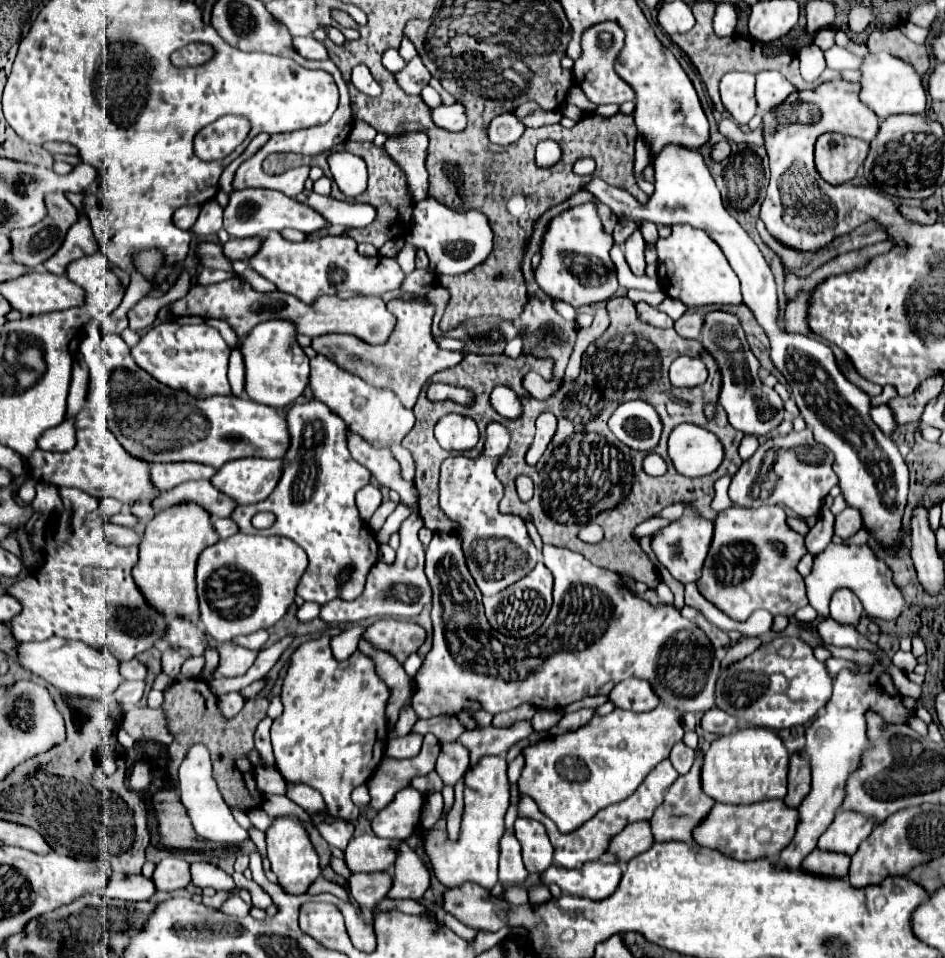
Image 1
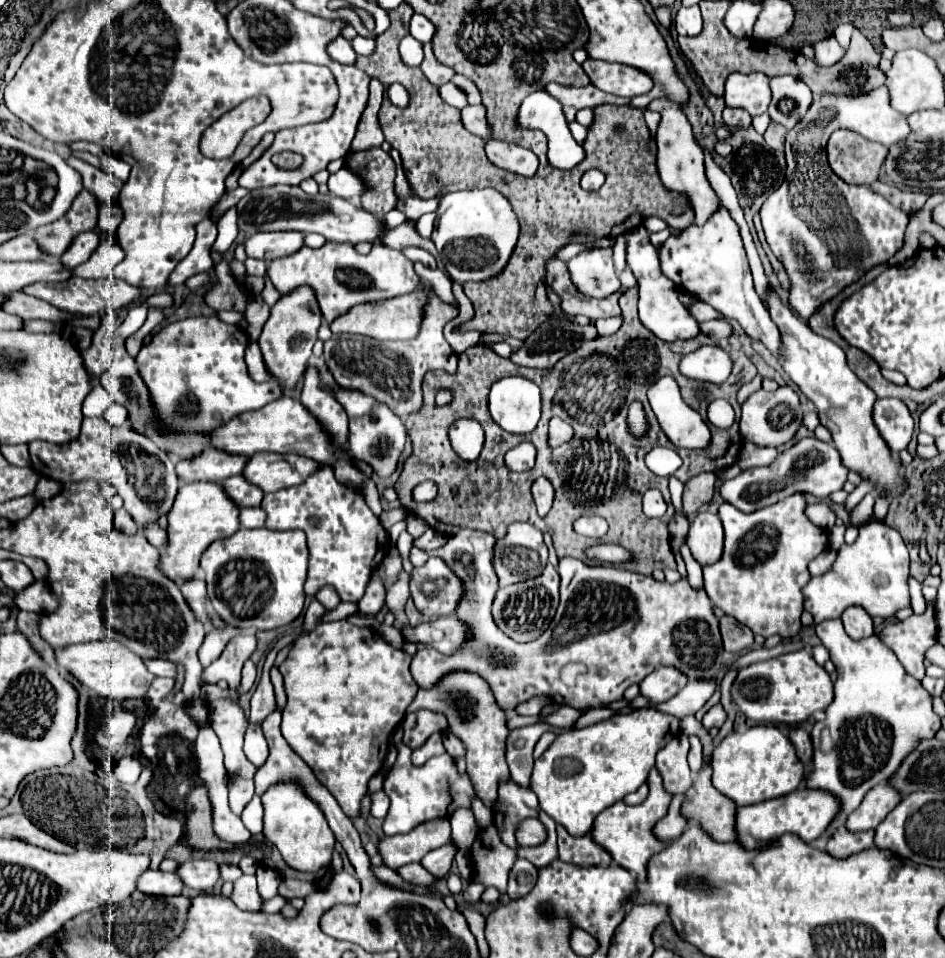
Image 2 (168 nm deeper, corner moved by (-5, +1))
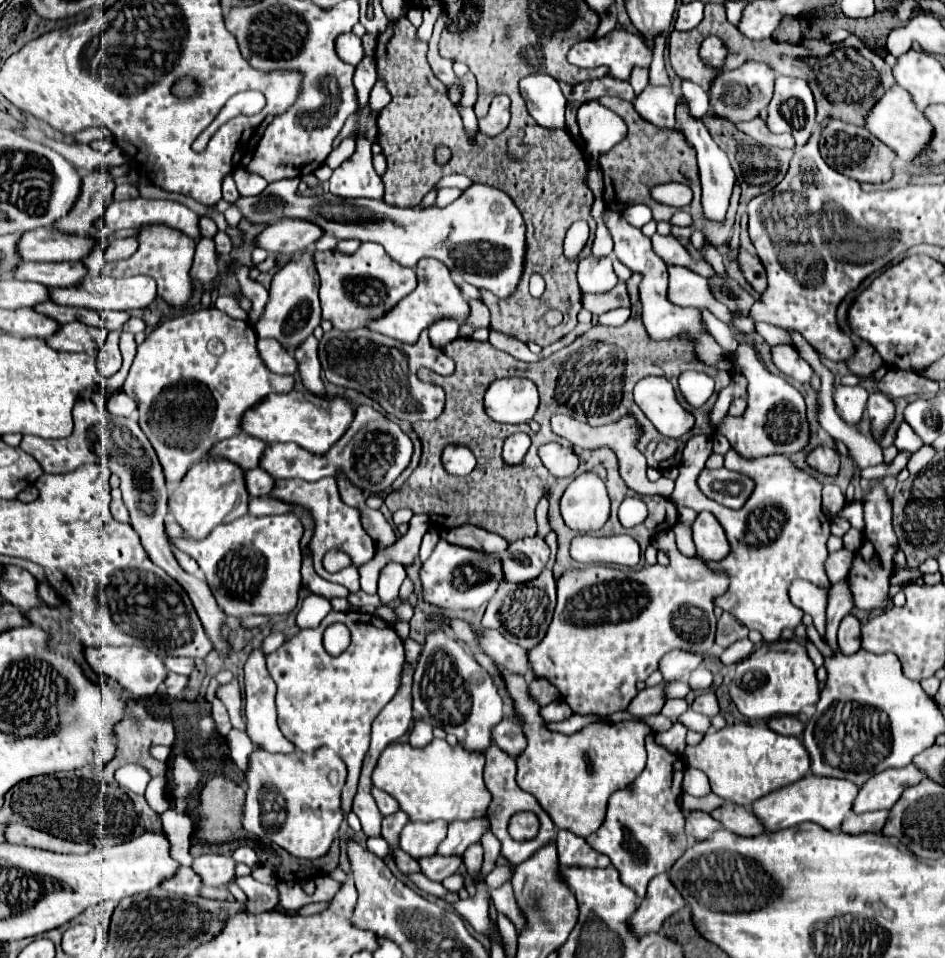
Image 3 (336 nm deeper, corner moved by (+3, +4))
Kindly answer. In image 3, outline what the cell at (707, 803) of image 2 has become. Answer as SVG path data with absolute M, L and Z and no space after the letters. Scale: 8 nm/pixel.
M726 801L718 809L710 811L710 815L718 823L722 823L724 829L728 829L728 831L732 831L736 835L752 837L752 835L760 835L762 833L762 825L758 823L758 819L754 819L746 807L740 807L736 803Z

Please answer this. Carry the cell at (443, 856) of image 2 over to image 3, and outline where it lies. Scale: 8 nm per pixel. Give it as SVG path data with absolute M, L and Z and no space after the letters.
M470 819L466 823L450 823L446 839L438 845L438 855L462 855L468 845L478 843L482 837L482 831L488 829L488 819Z

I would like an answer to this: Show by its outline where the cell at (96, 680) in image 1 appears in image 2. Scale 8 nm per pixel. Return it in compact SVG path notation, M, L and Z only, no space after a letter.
M102 640L102 642L88 642L88 644L74 644L56 650L58 664L70 670L86 688L90 688L98 697L112 700L112 708L122 704L126 698L142 698L146 696L152 680L156 678L146 670L144 660L130 652L120 642Z

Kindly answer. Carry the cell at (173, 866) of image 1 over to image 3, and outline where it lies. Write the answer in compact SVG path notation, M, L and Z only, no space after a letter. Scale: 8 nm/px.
M214 853L200 855L192 861L194 873L202 879L202 885L208 887L220 887L230 883L234 879L234 865L236 863L232 857L214 855Z

